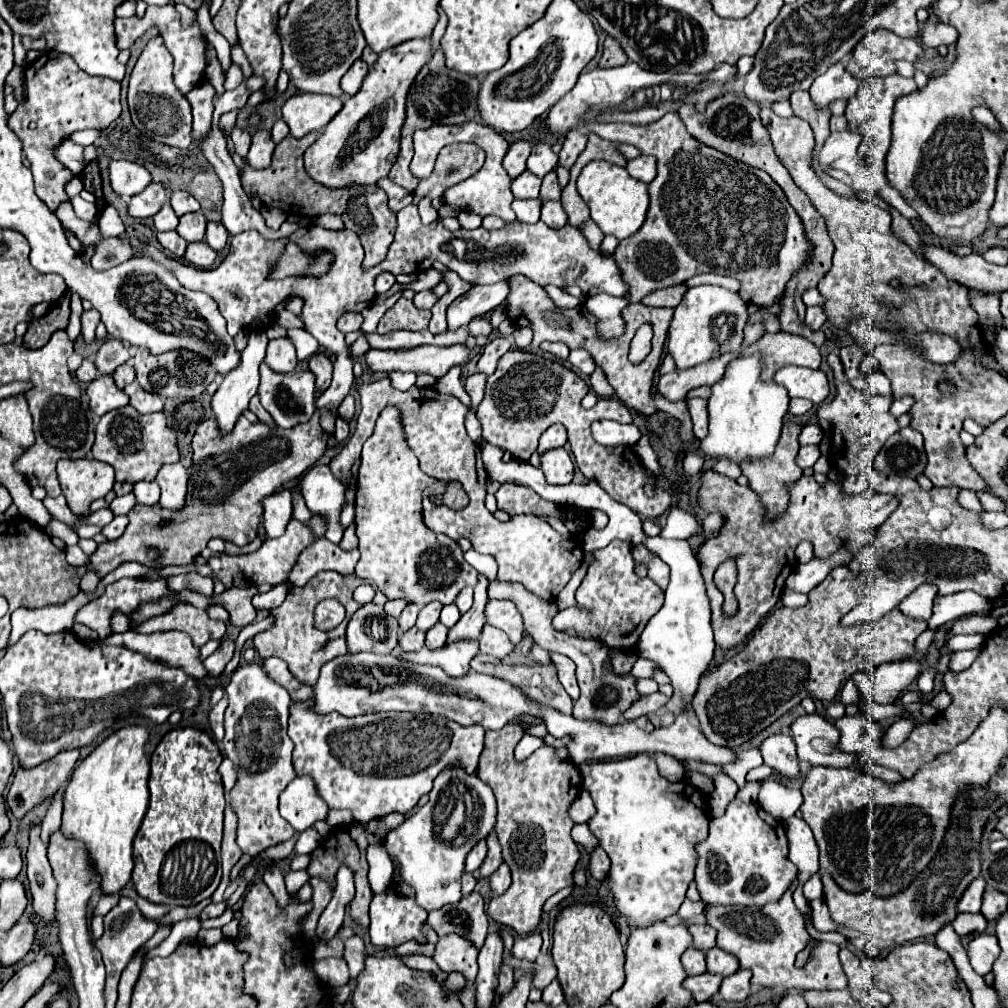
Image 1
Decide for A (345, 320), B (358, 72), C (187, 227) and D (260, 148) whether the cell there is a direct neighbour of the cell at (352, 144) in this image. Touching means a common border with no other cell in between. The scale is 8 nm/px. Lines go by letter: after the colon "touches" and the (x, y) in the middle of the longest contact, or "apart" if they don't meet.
A: apart
B: touches (360, 85)
C: apart
D: apart

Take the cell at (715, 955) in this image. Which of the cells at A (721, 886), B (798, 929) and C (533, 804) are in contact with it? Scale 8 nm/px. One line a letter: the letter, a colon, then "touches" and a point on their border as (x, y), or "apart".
A: apart
B: touches (730, 954)
C: apart

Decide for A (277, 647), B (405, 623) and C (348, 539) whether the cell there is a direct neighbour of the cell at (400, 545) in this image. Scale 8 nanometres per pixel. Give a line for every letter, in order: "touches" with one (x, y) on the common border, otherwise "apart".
A: touches (359, 578)
B: touches (414, 604)
C: touches (356, 535)

